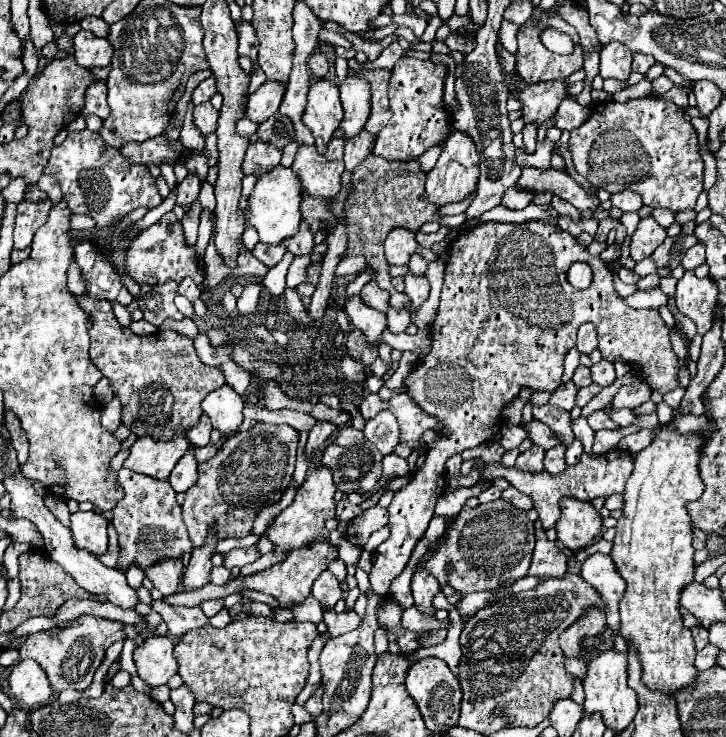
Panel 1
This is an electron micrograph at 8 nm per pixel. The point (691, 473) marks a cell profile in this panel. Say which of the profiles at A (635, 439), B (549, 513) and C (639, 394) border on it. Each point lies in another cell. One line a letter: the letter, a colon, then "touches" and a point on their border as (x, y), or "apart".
A: touches (647, 444)
B: touches (630, 474)
C: apart

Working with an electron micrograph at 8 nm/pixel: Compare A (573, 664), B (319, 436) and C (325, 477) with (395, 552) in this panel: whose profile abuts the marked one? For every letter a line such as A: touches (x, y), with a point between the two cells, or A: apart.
A: apart
B: apart
C: apart

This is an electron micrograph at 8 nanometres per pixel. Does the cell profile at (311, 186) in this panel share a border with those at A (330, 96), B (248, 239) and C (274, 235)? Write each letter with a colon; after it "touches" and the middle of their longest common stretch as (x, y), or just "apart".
A: touches (324, 151)
B: apart
C: touches (296, 174)

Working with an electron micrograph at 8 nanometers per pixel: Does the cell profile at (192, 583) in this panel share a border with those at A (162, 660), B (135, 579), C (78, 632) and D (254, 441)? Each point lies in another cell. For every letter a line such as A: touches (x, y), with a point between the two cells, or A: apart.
A: apart
B: apart
C: apart
D: touches (207, 538)

